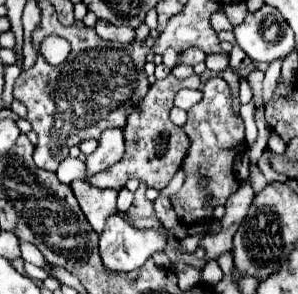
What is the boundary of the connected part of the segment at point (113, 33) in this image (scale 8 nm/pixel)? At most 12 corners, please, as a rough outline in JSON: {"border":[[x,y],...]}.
{"border":[[97,21],[99,37],[123,43],[135,39],[135,31],[125,25]]}

